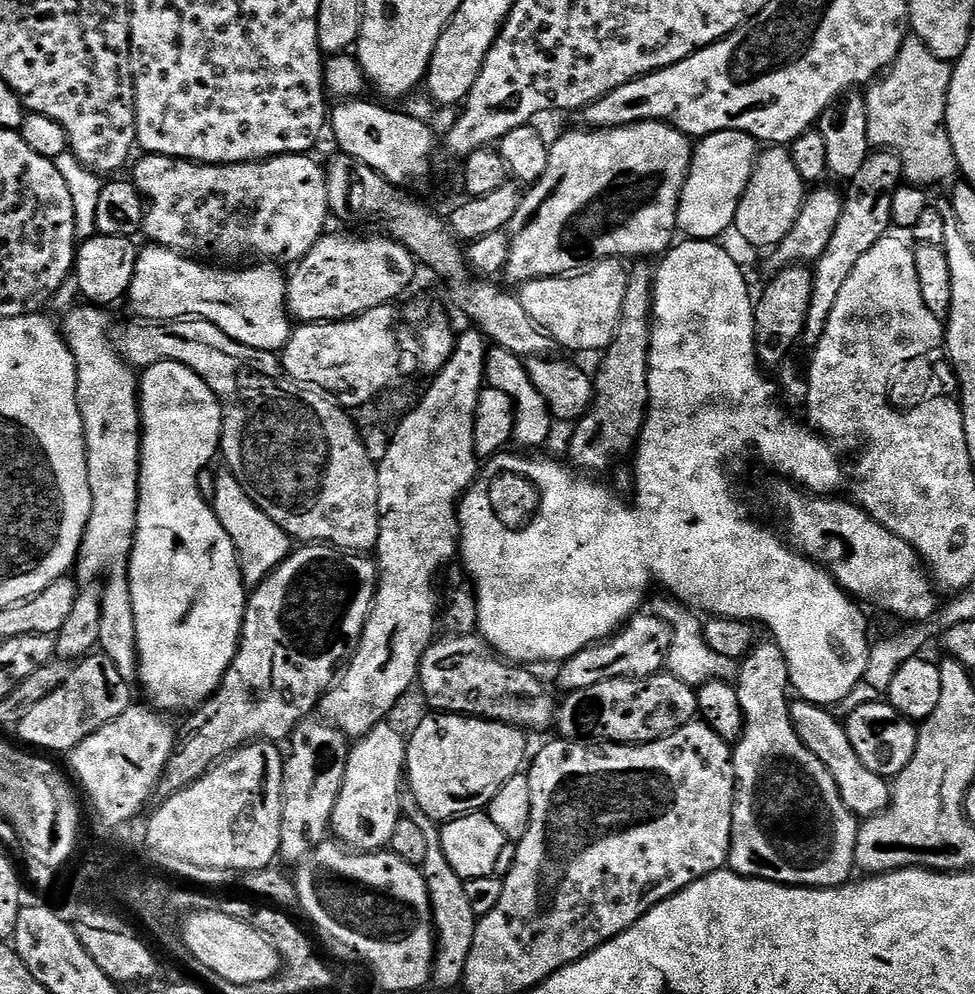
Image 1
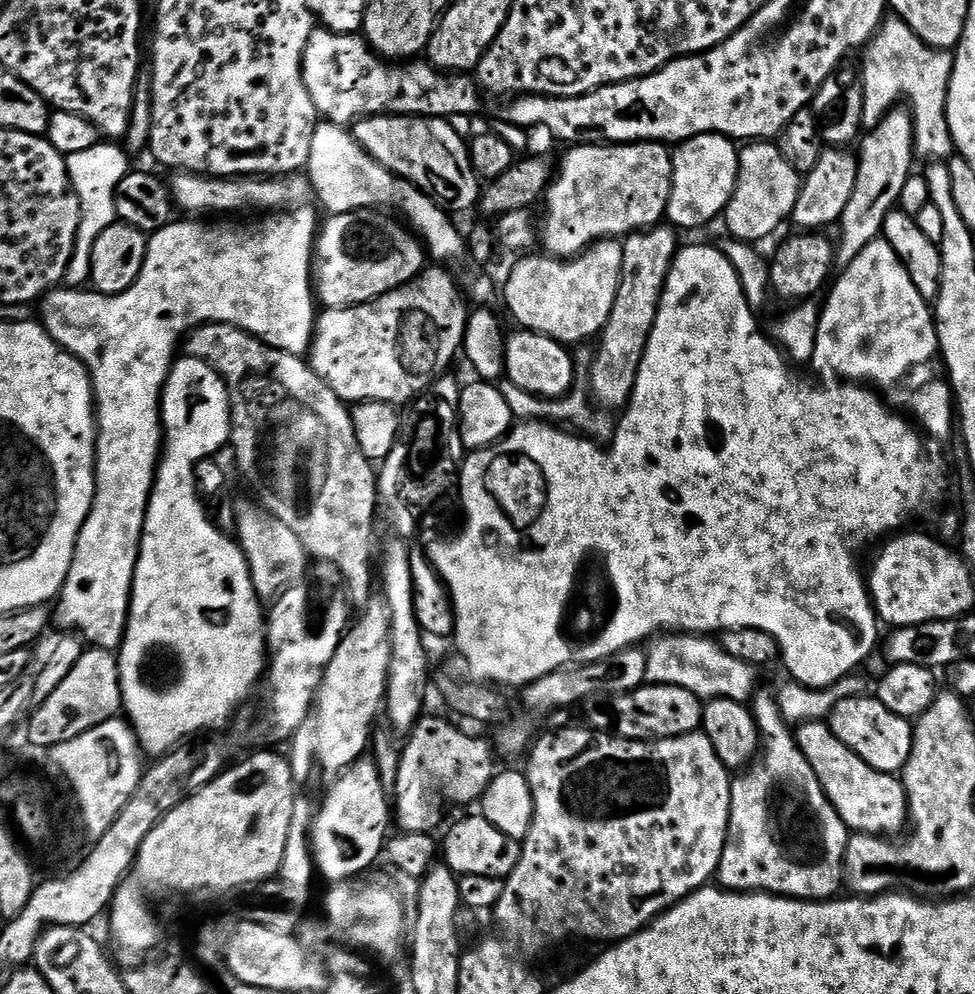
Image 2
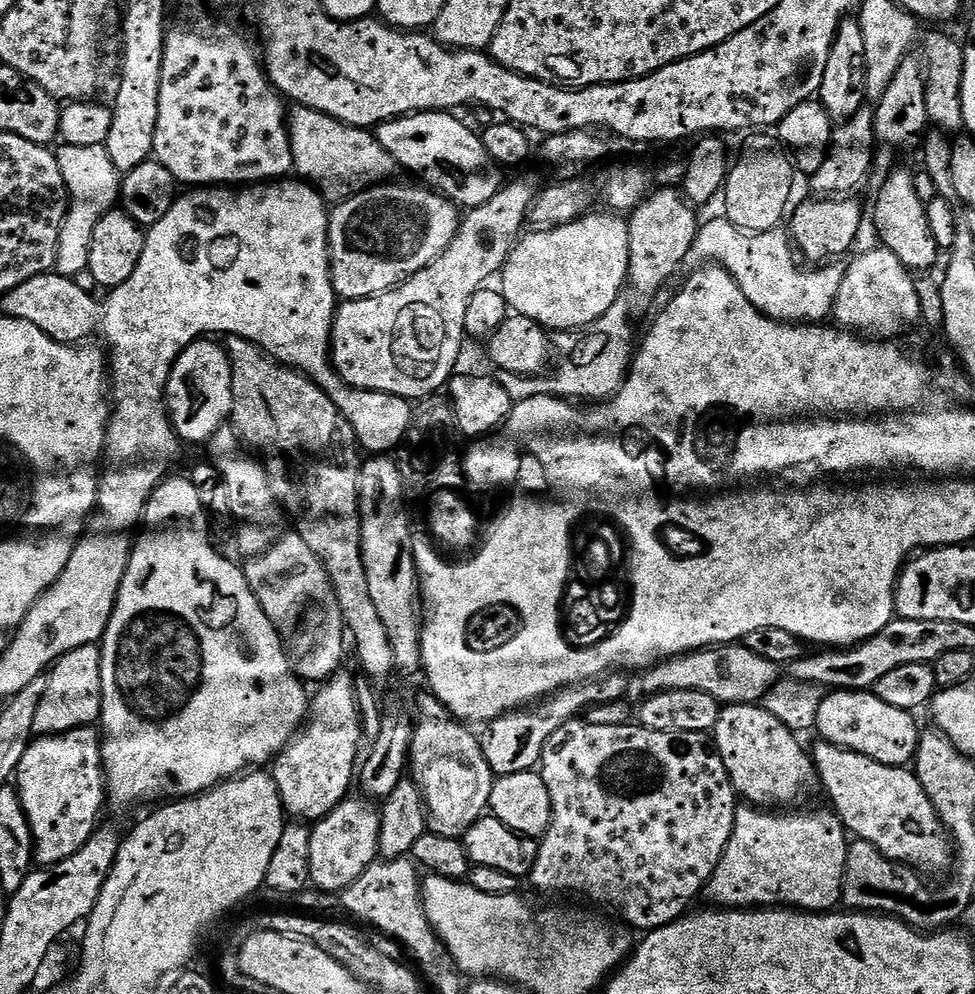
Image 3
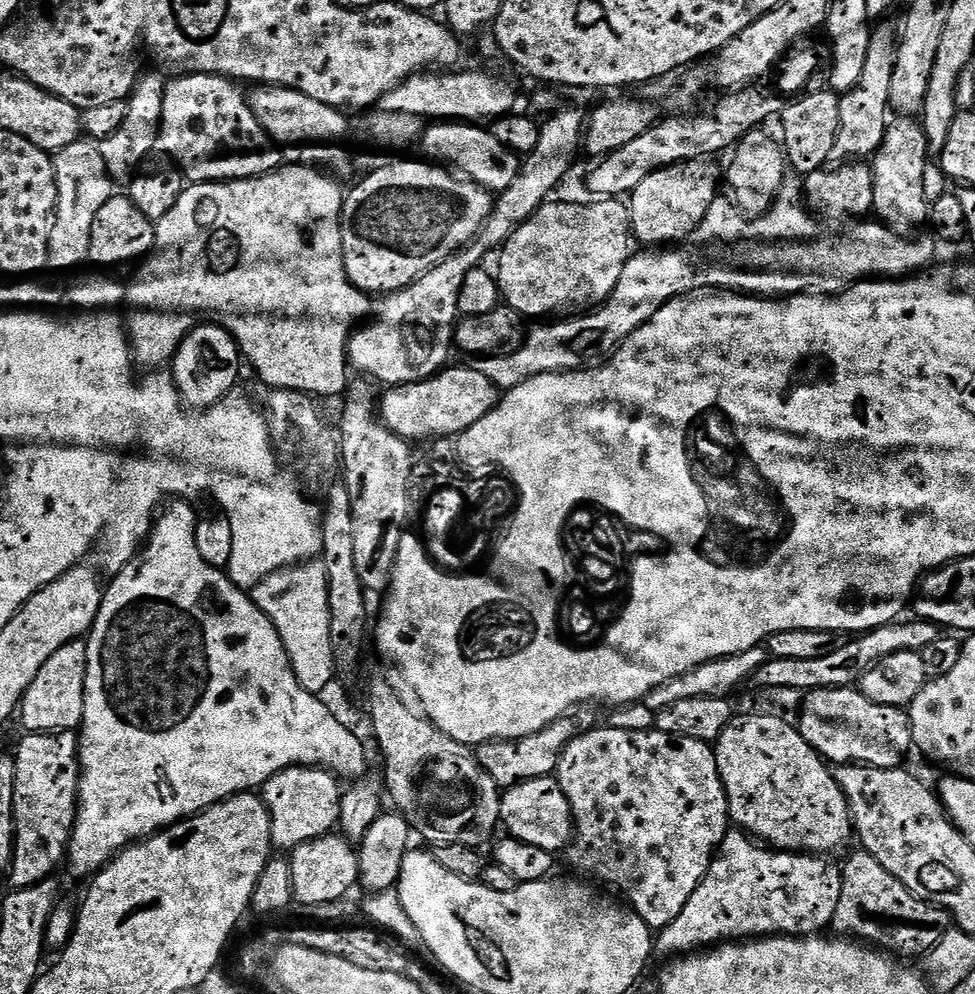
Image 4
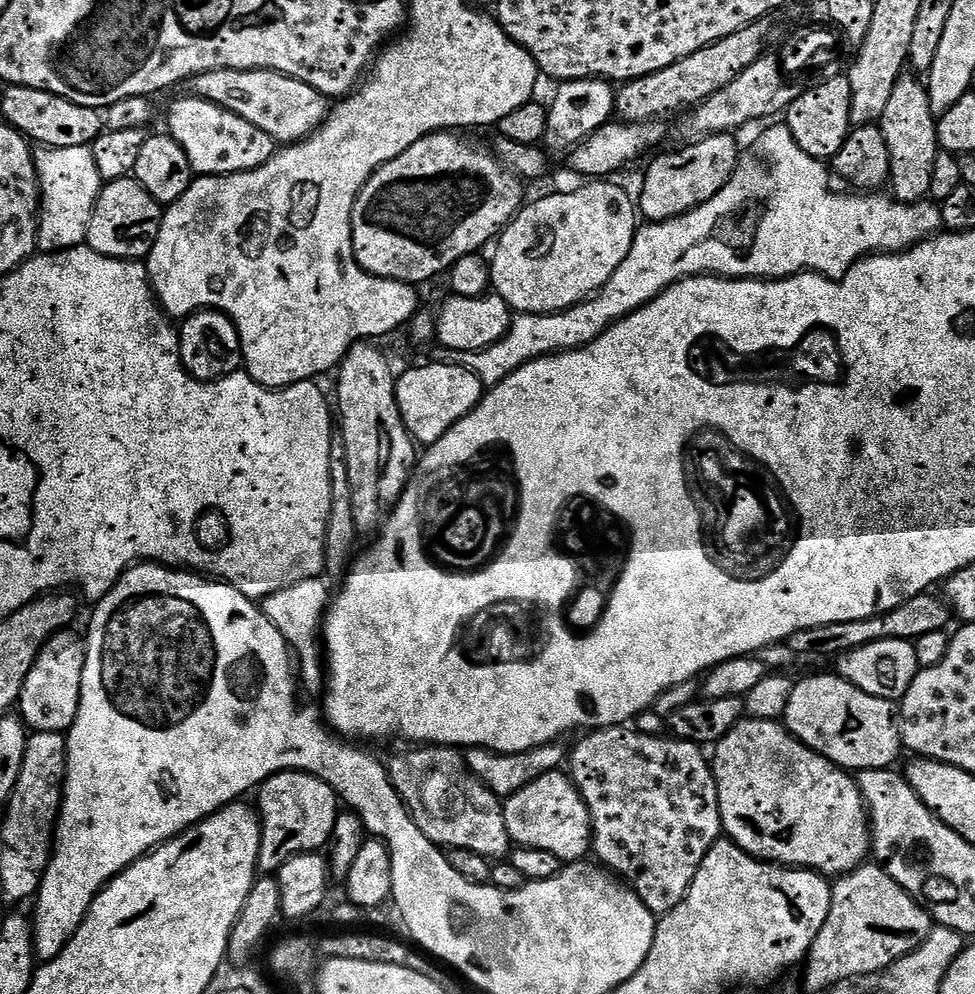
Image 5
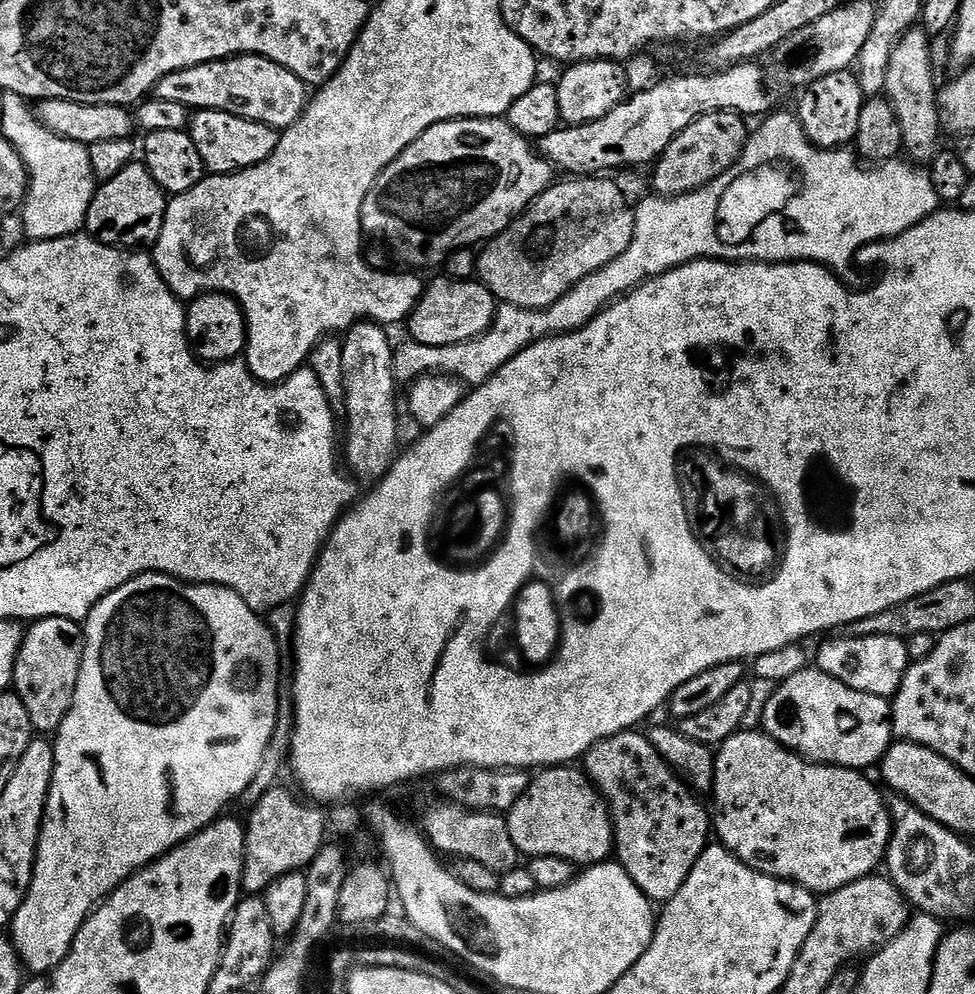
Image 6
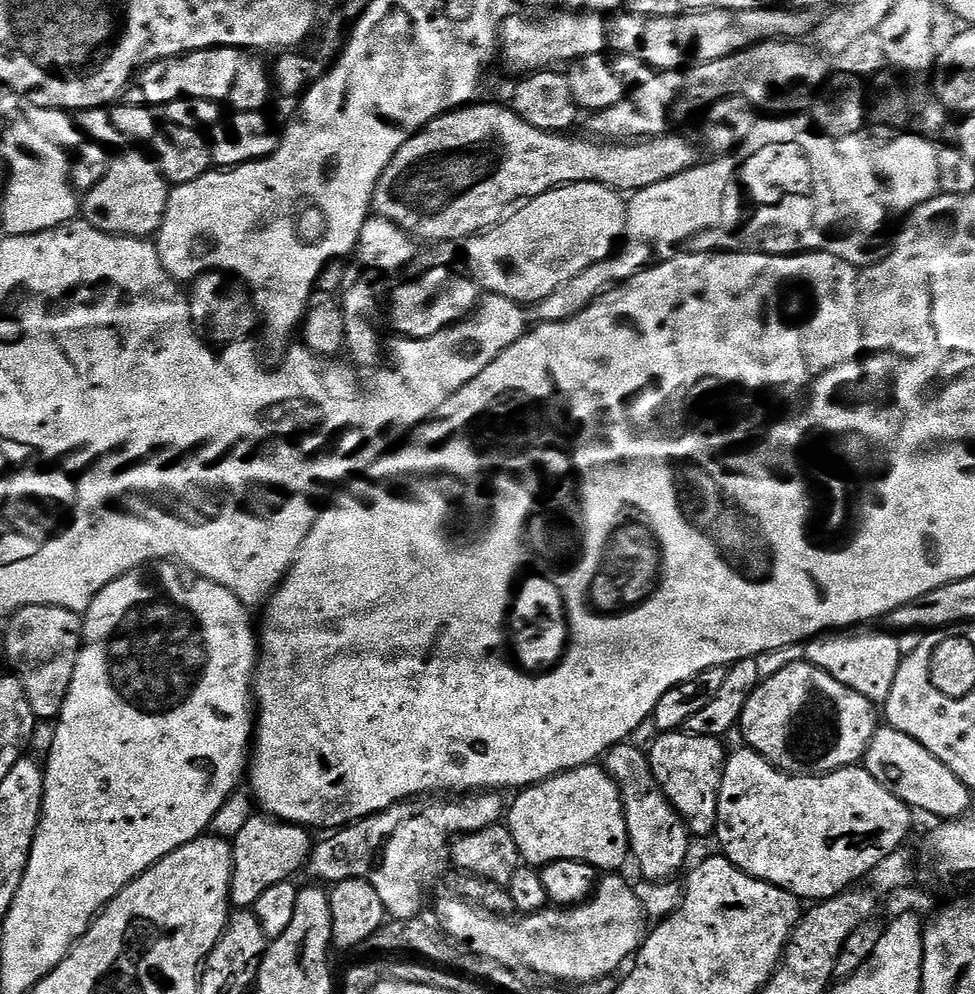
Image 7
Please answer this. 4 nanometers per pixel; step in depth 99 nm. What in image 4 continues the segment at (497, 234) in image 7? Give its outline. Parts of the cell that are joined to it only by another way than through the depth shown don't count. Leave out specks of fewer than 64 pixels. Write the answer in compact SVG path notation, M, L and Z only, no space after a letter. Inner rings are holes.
M596 198L593 204L552 204L545 202L540 209L530 217L525 224L520 224L518 230L514 230L512 237L499 249L500 272L498 271L498 283L502 293L502 300L507 307L514 309L525 318L556 318L561 314L576 314L581 310L591 310L604 303L604 300L618 286L618 278L622 278L622 270L626 266L630 255L628 247L634 244L632 235L632 213L629 205L620 198Z

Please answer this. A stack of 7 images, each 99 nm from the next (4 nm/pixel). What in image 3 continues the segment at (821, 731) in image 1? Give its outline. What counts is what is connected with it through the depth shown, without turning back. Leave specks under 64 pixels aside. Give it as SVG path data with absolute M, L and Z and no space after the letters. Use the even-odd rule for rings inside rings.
M816 742L816 745L811 745L810 755L812 757L812 765L816 767L816 779L819 787L824 788L824 792L828 795L831 811L835 812L840 817L841 824L855 839L865 840L870 842L870 846L874 846L882 853L888 860L896 861L897 865L907 866L909 869L915 870L921 874L927 874L927 872L944 872L953 867L954 864L954 848L950 843L950 837L947 832L944 831L944 824L938 818L938 814L934 810L934 806L930 802L930 798L926 794L926 790L922 786L922 782L917 778L915 771L911 767L905 766L903 768L895 768L894 766L886 766L885 764L879 764L874 762L874 758L866 758L862 754L857 752L849 752L847 748L839 748L833 744L826 744L823 742Z

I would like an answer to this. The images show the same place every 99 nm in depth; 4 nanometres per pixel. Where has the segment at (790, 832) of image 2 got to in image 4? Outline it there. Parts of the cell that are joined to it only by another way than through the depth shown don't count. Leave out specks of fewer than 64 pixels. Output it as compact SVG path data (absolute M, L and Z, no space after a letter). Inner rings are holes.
M743 830L728 831L720 847L716 849L716 855L712 857L712 865L706 870L702 882L698 882L698 890L690 894L690 902L682 906L682 914L670 922L670 926L659 929L658 935L654 940L654 948L660 952L664 958L675 958L681 954L692 954L697 950L707 950L721 942L739 942L749 938L759 938L761 936L815 936L823 933L831 925L834 918L834 910L838 910L838 898L842 898L842 878L840 877L842 868L839 863L831 864L831 859L825 858L820 854L801 854L798 852L781 852L771 846L765 846L757 842Z

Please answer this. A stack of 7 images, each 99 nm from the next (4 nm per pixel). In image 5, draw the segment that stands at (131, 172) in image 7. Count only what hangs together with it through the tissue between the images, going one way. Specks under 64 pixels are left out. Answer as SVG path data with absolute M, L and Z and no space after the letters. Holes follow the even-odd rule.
M132 176L121 180L107 181L100 189L100 197L94 206L94 214L90 214L87 247L93 248L98 254L106 254L119 260L143 261L150 254L154 242L158 238L158 230L162 226L165 209L157 200L150 198L146 190Z

